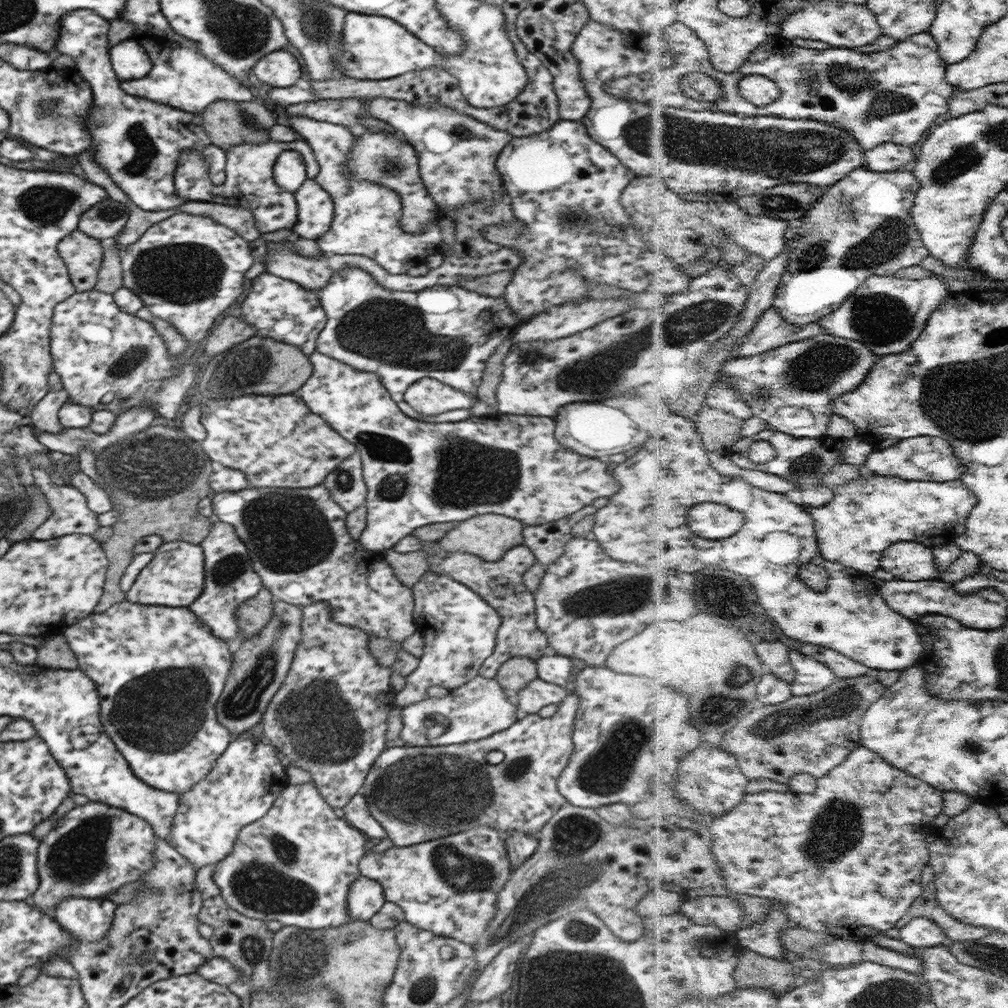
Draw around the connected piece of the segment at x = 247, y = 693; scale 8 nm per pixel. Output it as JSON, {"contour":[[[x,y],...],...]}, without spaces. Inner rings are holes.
{"contour":[[[275,598],[272,599],[272,602],[273,616],[269,618],[269,622],[260,628],[256,635],[241,642],[239,649],[232,653],[232,663],[227,677],[225,677],[223,690],[214,704],[216,721],[233,735],[249,731],[255,724],[259,723],[266,704],[271,700],[281,682],[285,680],[295,648],[300,642],[303,606],[287,604]]]}

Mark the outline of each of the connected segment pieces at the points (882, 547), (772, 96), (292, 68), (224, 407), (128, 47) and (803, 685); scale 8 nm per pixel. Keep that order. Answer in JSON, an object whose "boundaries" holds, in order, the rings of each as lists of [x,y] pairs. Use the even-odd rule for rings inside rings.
{"boundaries":[[[[865,470],[859,478],[836,489],[835,498],[825,506],[809,507],[815,519],[815,530],[821,554],[864,574],[877,572],[887,547],[901,541],[915,541],[934,549],[955,542],[967,530],[967,521],[977,506],[977,495],[962,479],[945,482],[905,480],[897,476],[881,476]]],[[[748,74],[740,80],[740,92],[758,107],[766,107],[779,100],[781,89],[768,76]]],[[[283,49],[268,52],[251,69],[258,80],[271,87],[285,88],[300,84],[301,66],[293,54]]],[[[248,394],[233,400],[201,400],[199,422],[205,431],[201,450],[213,462],[238,470],[253,488],[311,488],[355,451],[354,446],[335,432],[320,416],[313,414],[297,394],[265,396]]],[[[132,38],[114,44],[108,50],[111,68],[120,82],[147,76],[152,64],[140,41]]],[[[801,649],[791,650],[790,657],[797,669],[795,681],[791,683],[795,696],[813,695],[834,684],[837,676],[827,664],[801,652]]]]}

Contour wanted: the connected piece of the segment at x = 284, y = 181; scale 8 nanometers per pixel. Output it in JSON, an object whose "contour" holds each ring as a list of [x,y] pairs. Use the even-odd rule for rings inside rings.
{"contour":[[[294,151],[281,152],[273,164],[272,177],[277,187],[291,194],[306,179],[306,167],[302,157]]]}

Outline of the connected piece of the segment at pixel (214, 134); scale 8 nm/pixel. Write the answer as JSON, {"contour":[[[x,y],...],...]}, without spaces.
{"contour":[[[214,100],[200,112],[201,127],[205,135],[211,141],[211,145],[221,150],[229,150],[229,147],[239,144],[263,144],[269,142],[268,130],[276,124],[274,117],[262,104],[249,101]]]}

